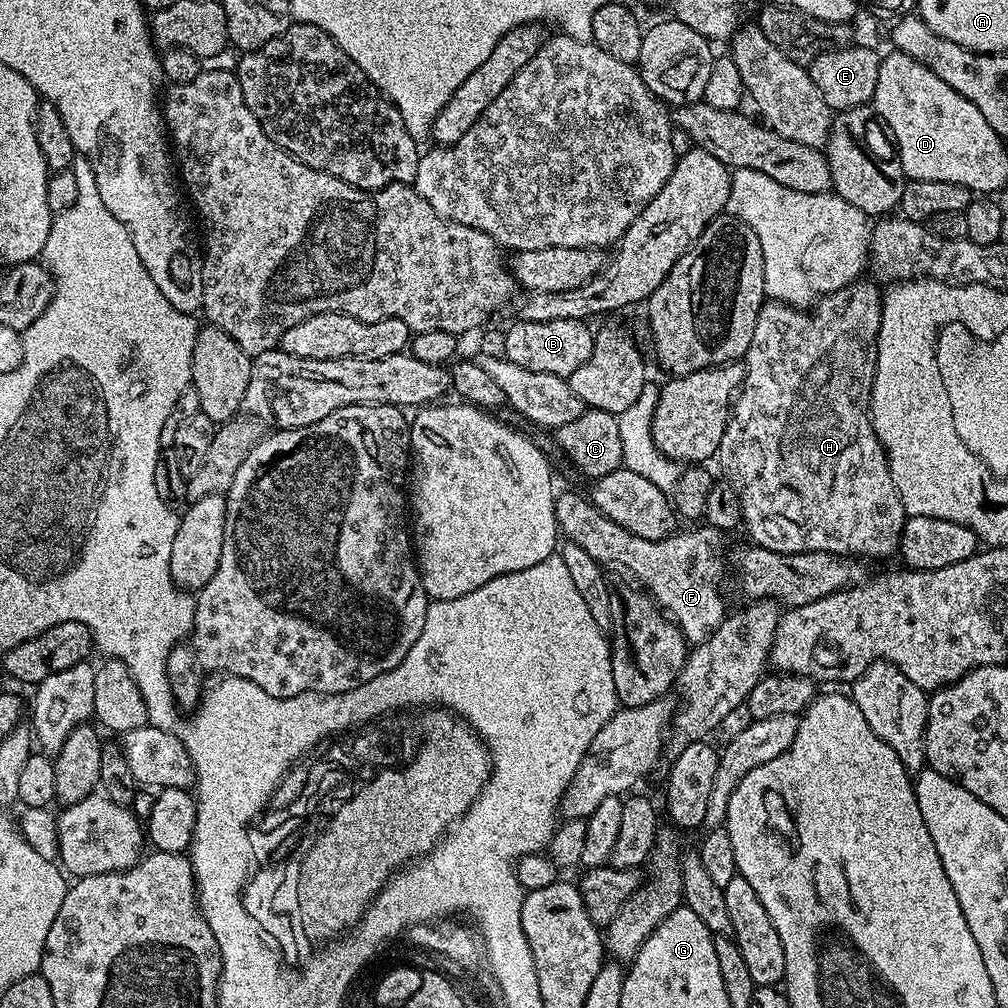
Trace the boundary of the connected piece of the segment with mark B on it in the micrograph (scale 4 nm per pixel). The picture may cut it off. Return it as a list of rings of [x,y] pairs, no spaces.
[[[517,319],[516,325],[511,329],[510,327],[505,331],[504,337],[506,338],[506,350],[504,359],[514,362],[518,366],[526,366],[526,370],[538,370],[542,374],[554,374],[555,376],[563,376],[565,378],[570,377],[574,374],[574,370],[578,370],[578,366],[582,366],[590,358],[592,353],[592,341],[594,339],[593,329],[588,329],[589,326],[585,321],[582,320],[554,320],[548,322],[530,322],[529,320]]]

